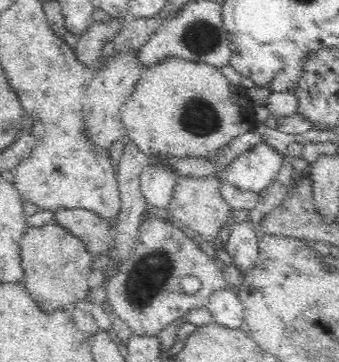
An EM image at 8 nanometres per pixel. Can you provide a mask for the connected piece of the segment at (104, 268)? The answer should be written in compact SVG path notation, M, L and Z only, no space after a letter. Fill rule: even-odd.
M154 215L143 222L139 228L138 244L134 254L126 258L124 262L113 262L109 251L100 255L92 255L92 268L99 270L104 276L102 286L106 291L106 300L113 308L113 318L117 322L125 323L134 334L158 337L158 334L169 324L183 317L186 312L194 308L204 307L209 296L218 289L224 289L228 285L224 274L214 264L214 257L206 255L200 245L190 239L182 230L174 227L174 224ZM186 275L196 276L201 281L201 287L195 294L184 292L180 282Z

